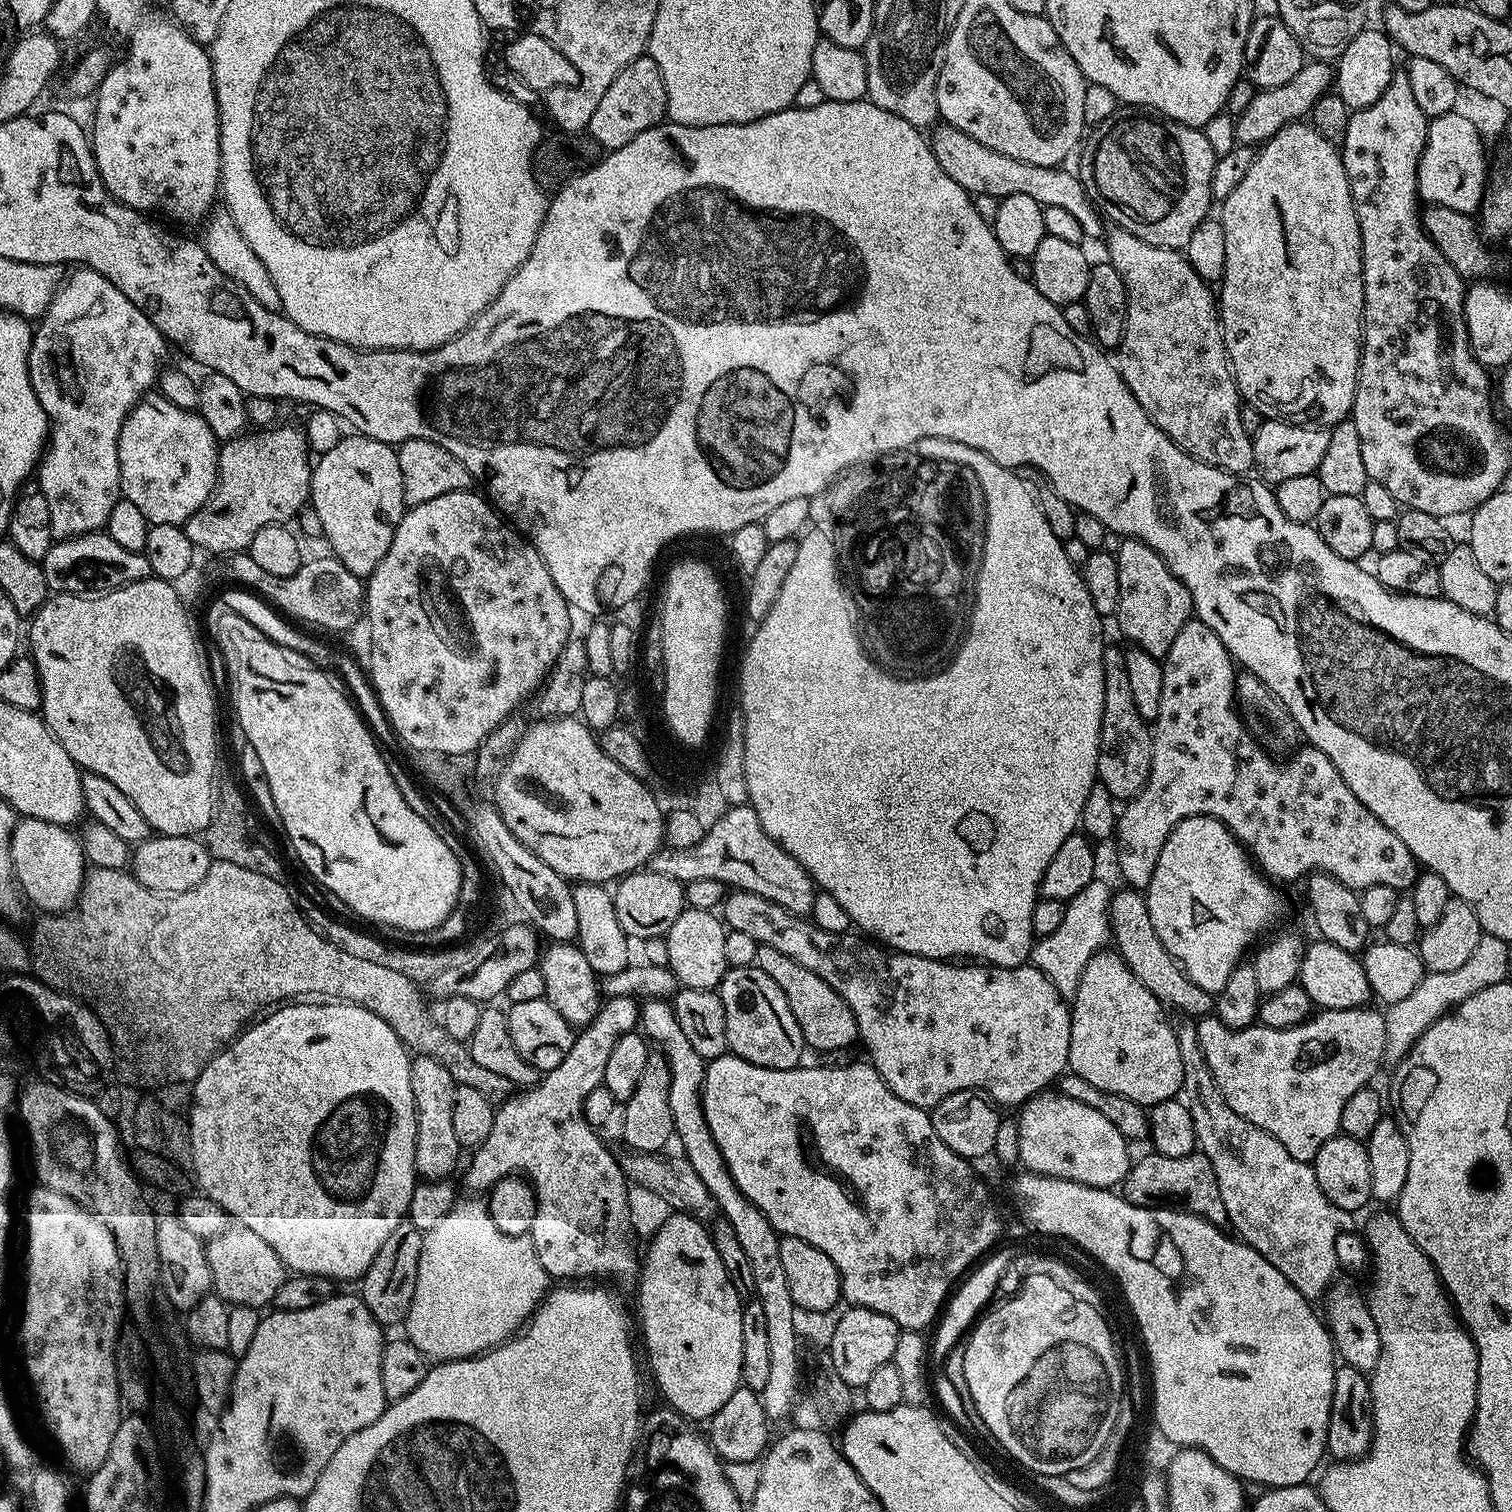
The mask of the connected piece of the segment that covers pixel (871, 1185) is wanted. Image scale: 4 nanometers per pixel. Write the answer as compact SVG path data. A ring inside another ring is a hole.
M719 1056L716 1060L707 1061L706 1064L702 1094L704 1117L738 1190L742 1190L742 1194L746 1194L746 1198L750 1198L750 1202L754 1202L754 1206L758 1206L758 1210L766 1214L770 1226L774 1226L774 1230L779 1232L781 1237L802 1238L802 1242L810 1242L810 1246L822 1250L822 1254L826 1254L826 1258L834 1262L840 1275L840 1291L849 1305L886 1314L886 1318L894 1318L894 1322L902 1330L924 1330L932 1319L931 1324L941 1315L957 1281L999 1238L1000 1216L992 1205L992 1196L988 1193L987 1186L976 1177L976 1172L972 1169L975 1167L963 1156L954 1154L954 1150L950 1150L950 1146L946 1146L946 1142L938 1138L938 1130L934 1130L931 1115L923 1108L902 1102L902 1098L895 1096L886 1086L886 1082L871 1063L863 1063L853 1062L844 1069L797 1066L786 1070L774 1070L754 1066L740 1056Z

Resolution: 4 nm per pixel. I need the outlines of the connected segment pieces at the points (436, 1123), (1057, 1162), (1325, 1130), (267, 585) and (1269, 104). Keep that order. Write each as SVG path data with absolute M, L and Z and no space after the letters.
M417 1055L412 1062L412 1085L416 1103L416 1149L414 1162L416 1174L421 1181L448 1180L456 1167L459 1169L462 1149L454 1135L454 1094L456 1079L438 1062L429 1056Z
M1045 1090L1029 1098L1019 1112L1020 1116L1018 1115L1016 1120L1018 1154L1020 1164L1029 1172L1037 1172L1059 1180L1078 1182L1091 1188L1112 1190L1123 1181L1124 1175L1134 1163L1133 1157L1128 1157L1129 1141L1124 1140L1122 1134L1118 1134L1118 1129L1104 1115L1098 1114L1094 1106L1086 1106L1086 1102L1066 1098L1058 1090Z
M1372 1006L1347 1008L1346 1010L1326 1008L1317 1011L1293 1028L1265 1028L1263 1026L1228 1028L1214 1014L1209 1014L1197 1023L1196 1029L1198 1030L1198 1042L1202 1046L1202 1054L1206 1054L1206 1062L1210 1066L1210 1074L1214 1078L1218 1090L1222 1090L1222 1098L1226 1098L1230 1110L1234 1110L1234 1114L1242 1114L1242 1118L1246 1118L1246 1122L1254 1122L1254 1126L1266 1130L1266 1134L1278 1138L1278 1142L1282 1142L1282 1146L1286 1146L1290 1158L1298 1158L1309 1162L1316 1159L1318 1150L1322 1150L1322 1146L1331 1136L1335 1136L1340 1132L1342 1109L1346 1107L1346 1101L1353 1094L1358 1094L1358 1090L1369 1087L1373 1083L1372 1075L1379 1070L1380 1064L1385 1063L1386 1022L1384 1021L1384 1013L1380 1010L1375 1012Z
M232 554L227 560L230 579L237 580L237 585L255 590L285 617L301 625L317 624L318 627L329 628L332 632L344 632L347 628L355 629L365 611L365 581L350 574L350 570L346 570L346 566L342 566L342 562L331 554L320 556L317 560L305 559L299 570L289 576L279 576L262 570L262 566L258 566L258 562L254 562L254 558L247 554Z
M1307 61L1298 72L1283 86L1257 91L1250 105L1235 119L1236 141L1242 146L1260 146L1287 124L1307 117L1317 101L1331 89L1334 82L1333 67L1327 61Z

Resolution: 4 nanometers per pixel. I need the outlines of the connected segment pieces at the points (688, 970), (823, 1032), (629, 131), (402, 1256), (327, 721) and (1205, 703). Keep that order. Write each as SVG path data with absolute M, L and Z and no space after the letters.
M685 907L684 912L678 914L666 939L670 946L670 962L667 967L676 976L680 988L719 989L720 980L730 967L726 958L727 937L726 925L715 911Z
M765 944L756 949L755 967L760 968L762 974L770 974L778 990L786 994L786 1002L790 1002L790 1014L794 1014L794 1022L798 1022L804 1043L811 1051L813 1048L816 1054L821 1054L842 1047L852 1048L857 1043L860 1031L850 1006L846 1006L840 995L825 980L818 978L818 974L810 974L806 966L798 966L794 958L786 958L786 954Z
M642 55L634 58L614 82L610 82L610 90L602 94L598 106L594 106L594 114L590 114L587 135L596 139L601 148L611 145L630 142L638 138L646 130L656 127L665 119L668 111L666 102L666 86L662 78L662 70L658 70L658 62L650 55Z
M411 1222L402 1223L398 1226L398 1230L394 1230L394 1234L390 1234L390 1238L386 1238L382 1250L378 1250L374 1262L365 1270L362 1283L359 1285L361 1288L358 1289L358 1295L380 1325L403 1325L407 1321L410 1314L410 1304L414 1302L414 1286L418 1286L418 1258L422 1258L423 1249L424 1233L418 1231Z
M218 628L218 638L220 638L221 646L224 647L225 658L232 663L232 692L236 695L236 716L240 719L241 730L244 731L243 739L250 746L254 746L254 750L258 750L258 758L262 758L262 770L266 770L266 782L270 782L270 794L274 794L274 806L278 806L279 823L284 824L284 832L288 835L297 858L304 863L305 870L326 891L333 892L354 915L361 916L362 919L369 920L372 924L384 924L385 929L401 928L402 930L426 930L428 932L442 923L458 902L462 882L458 858L454 850L450 850L450 846L446 846L446 842L442 842L442 838L434 834L434 826L430 826L426 818L414 814L406 798L402 798L402 790L398 790L396 780L392 777L392 768L384 761L384 756L380 753L379 746L376 745L377 737L368 727L364 717L360 715L349 693L335 688L325 669L316 667L299 652L283 648L282 645L275 644L265 636L256 636L256 629L250 640L244 640L236 628Z
M1195 618L1187 620L1182 626L1182 630L1178 630L1178 638L1174 638L1174 643L1170 645L1168 653L1162 657L1162 663L1164 666L1162 670L1162 703L1158 705L1158 718L1154 722L1152 733L1152 765L1148 781L1134 800L1127 801L1119 809L1116 818L1114 839L1118 852L1118 866L1121 867L1121 881L1129 889L1147 890L1150 886L1150 878L1154 878L1154 866L1158 866L1158 854L1162 854L1162 846L1166 846L1166 838L1170 838L1170 830L1174 830L1174 826L1178 826L1178 822L1191 816L1213 816L1214 819L1224 823L1234 833L1236 839L1247 848L1248 855L1252 857L1256 867L1272 882L1296 880L1299 876L1304 878L1314 872L1325 872L1338 878L1338 882L1342 882L1347 888L1357 890L1363 890L1370 886L1390 886L1397 890L1411 889L1418 875L1418 861L1410 854L1406 842L1402 842L1398 838L1398 834L1386 830L1386 826L1382 826L1382 822L1378 822L1378 818L1374 818L1374 814L1370 814L1370 810L1366 810L1366 806L1362 806L1362 802L1358 802L1358 798L1354 798L1354 790L1350 790L1350 786L1346 786L1342 774L1338 774L1334 762L1330 762L1330 758L1326 758L1326 754L1322 754L1322 750L1304 746L1291 753L1290 758L1285 759L1288 760L1285 764L1279 764L1276 761L1279 759L1273 758L1265 752L1259 742L1248 733L1248 727L1244 724L1244 719L1240 717L1236 699L1237 665L1234 663L1232 655L1226 650L1222 638L1218 638L1218 634L1214 634L1214 630L1210 630L1210 626L1206 626L1206 622Z

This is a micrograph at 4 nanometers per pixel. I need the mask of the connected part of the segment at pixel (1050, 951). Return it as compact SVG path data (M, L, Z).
M1091 880L1083 890L1078 890L1074 898L1070 898L1064 905L1066 910L1062 922L1051 934L1039 937L1032 945L1030 963L1032 967L1042 970L1050 982L1054 982L1054 990L1065 1000L1071 1002L1078 994L1078 982L1082 982L1082 972L1086 970L1086 964L1094 958L1094 954L1105 951L1109 947L1112 939L1112 898L1114 888L1106 882Z

